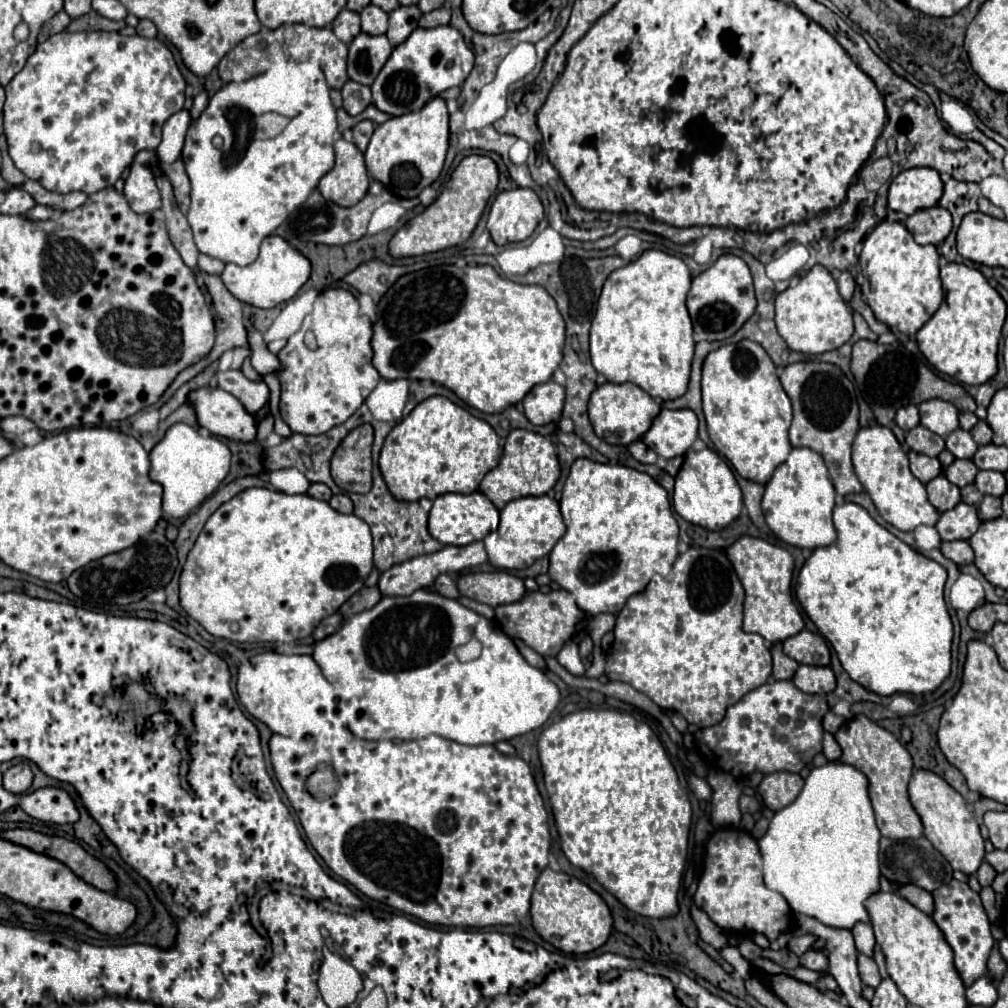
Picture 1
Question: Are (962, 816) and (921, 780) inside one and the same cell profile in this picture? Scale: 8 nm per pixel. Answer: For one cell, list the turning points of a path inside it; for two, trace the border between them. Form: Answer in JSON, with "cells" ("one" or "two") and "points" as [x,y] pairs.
{"cells":"one","points":[[945,810]]}

